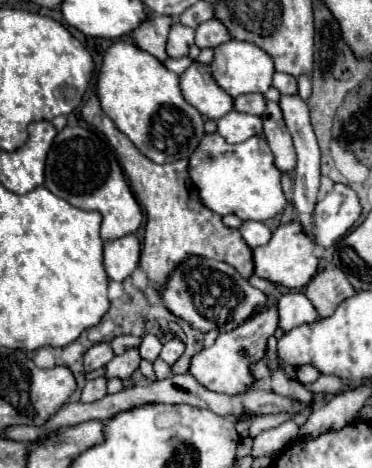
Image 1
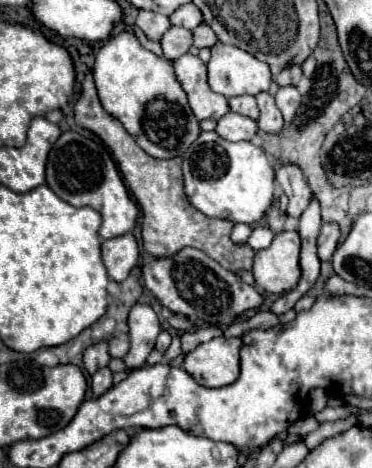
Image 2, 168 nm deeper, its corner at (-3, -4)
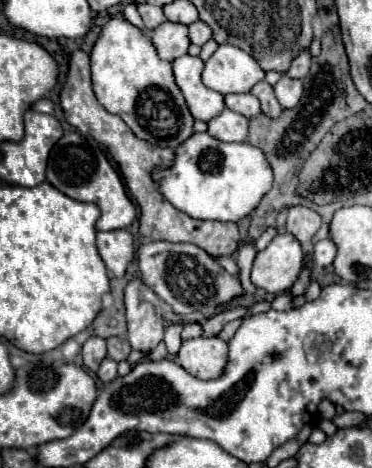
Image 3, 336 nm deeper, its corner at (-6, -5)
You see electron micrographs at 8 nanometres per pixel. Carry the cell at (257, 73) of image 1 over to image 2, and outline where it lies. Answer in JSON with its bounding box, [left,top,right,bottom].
[209,42,271,98]

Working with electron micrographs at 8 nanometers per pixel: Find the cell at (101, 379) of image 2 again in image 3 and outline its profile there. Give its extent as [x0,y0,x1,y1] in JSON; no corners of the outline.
[98,357,118,383]

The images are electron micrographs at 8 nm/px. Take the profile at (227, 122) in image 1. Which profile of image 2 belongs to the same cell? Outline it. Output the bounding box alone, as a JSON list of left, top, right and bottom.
[215,112,257,142]

